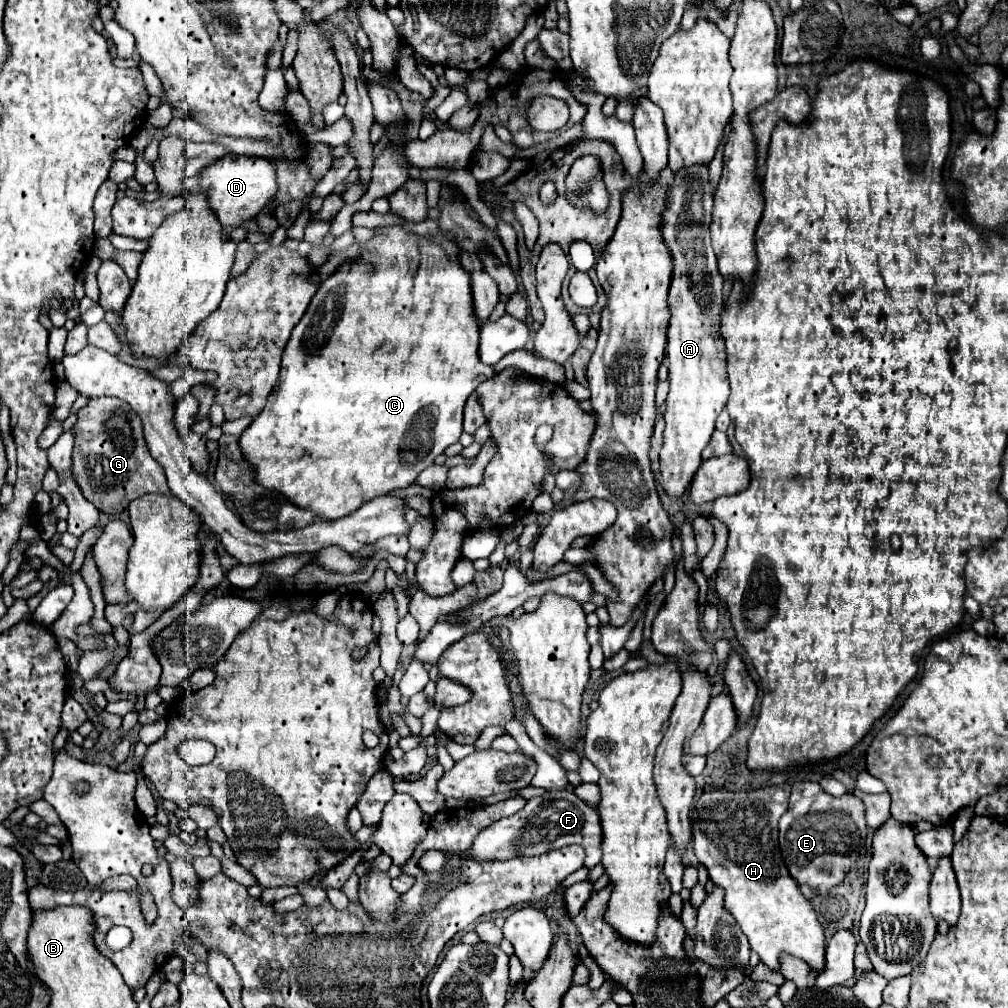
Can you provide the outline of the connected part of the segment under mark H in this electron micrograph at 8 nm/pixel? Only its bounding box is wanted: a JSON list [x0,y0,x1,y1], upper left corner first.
[692,787,826,971]

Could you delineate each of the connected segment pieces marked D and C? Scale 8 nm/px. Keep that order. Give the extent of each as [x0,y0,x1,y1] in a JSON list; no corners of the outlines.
[[200,155,278,229],[240,227,496,521]]

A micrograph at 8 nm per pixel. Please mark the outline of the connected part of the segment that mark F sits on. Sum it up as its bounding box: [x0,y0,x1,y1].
[470,791,600,869]

